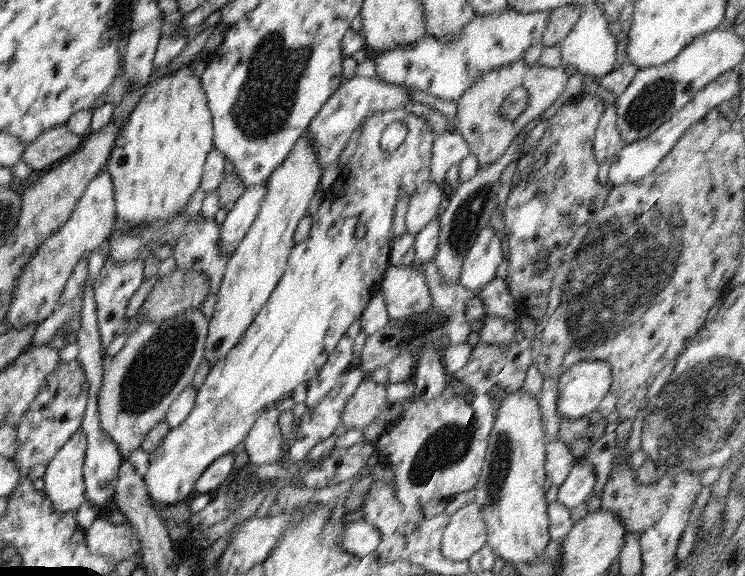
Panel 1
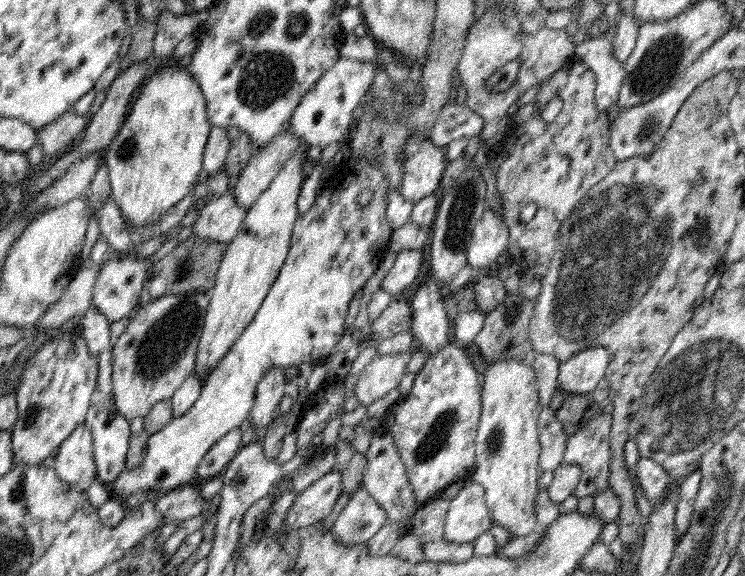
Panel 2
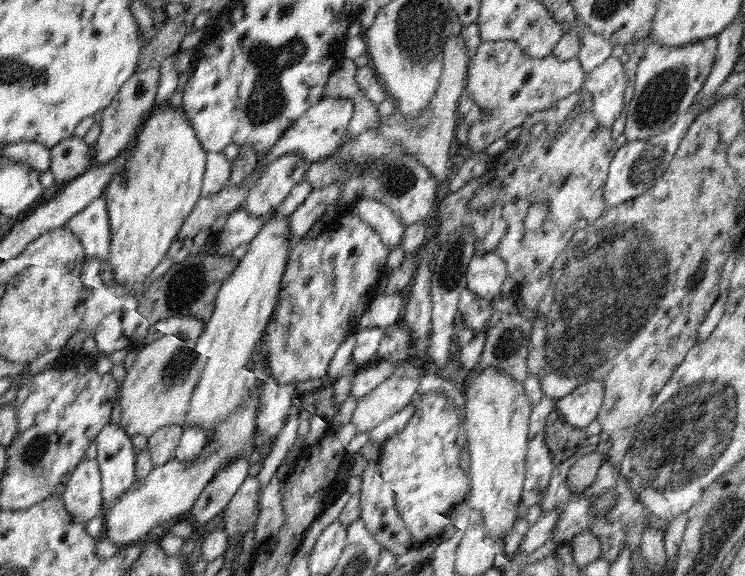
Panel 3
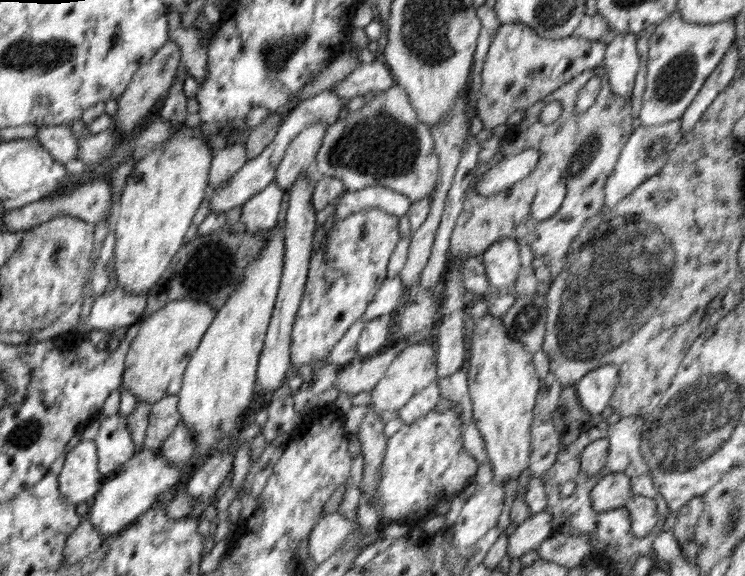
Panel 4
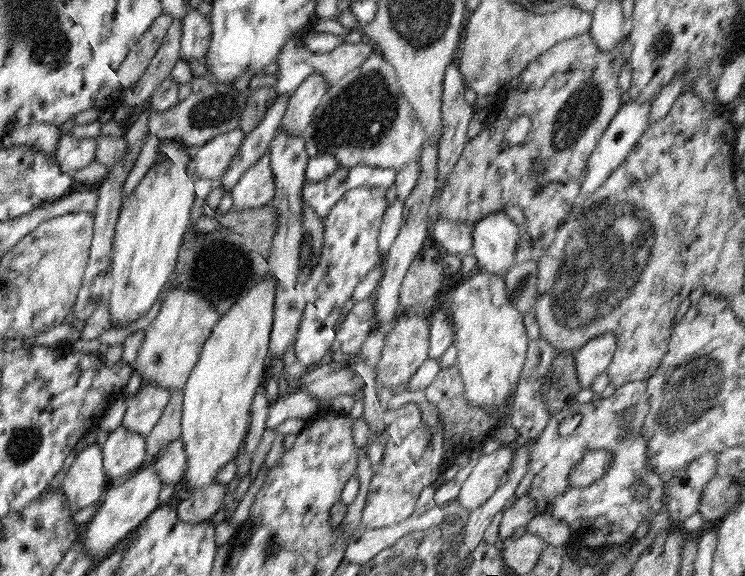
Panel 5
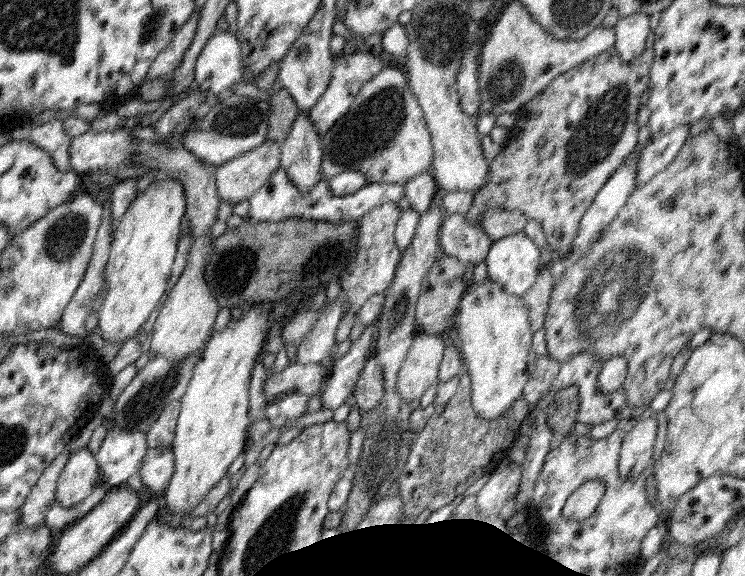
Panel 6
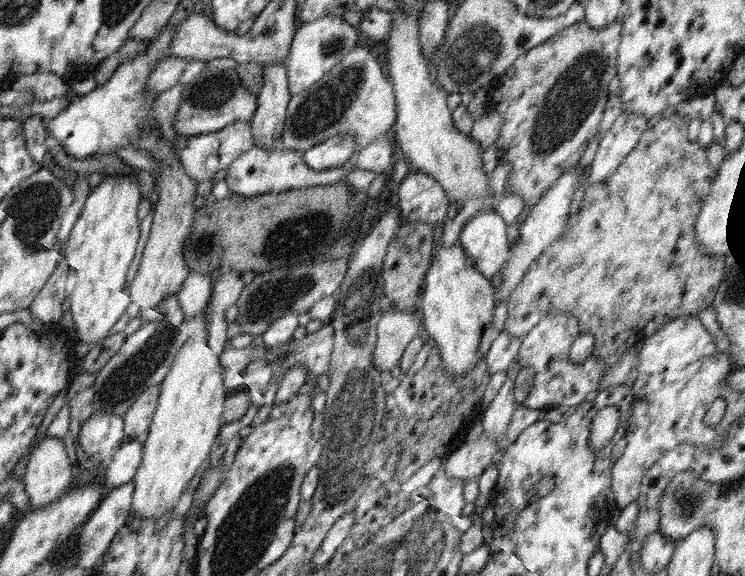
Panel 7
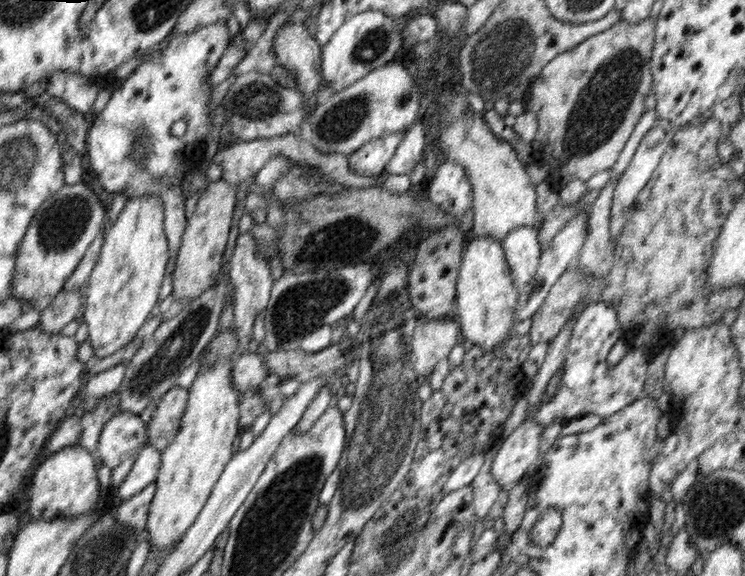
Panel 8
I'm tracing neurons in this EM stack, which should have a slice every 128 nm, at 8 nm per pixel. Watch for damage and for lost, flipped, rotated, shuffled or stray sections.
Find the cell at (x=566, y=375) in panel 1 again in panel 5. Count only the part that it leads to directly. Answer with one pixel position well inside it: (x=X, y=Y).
(x=592, y=360)

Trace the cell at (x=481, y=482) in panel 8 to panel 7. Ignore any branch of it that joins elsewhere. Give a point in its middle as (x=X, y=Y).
(x=448, y=493)

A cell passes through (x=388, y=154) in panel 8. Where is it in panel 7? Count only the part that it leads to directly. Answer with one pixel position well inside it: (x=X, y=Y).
(x=333, y=153)

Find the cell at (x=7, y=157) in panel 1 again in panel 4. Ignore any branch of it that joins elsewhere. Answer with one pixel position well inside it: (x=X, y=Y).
(x=59, y=140)

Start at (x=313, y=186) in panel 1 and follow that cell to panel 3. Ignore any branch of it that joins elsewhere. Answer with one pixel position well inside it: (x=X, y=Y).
(x=248, y=298)

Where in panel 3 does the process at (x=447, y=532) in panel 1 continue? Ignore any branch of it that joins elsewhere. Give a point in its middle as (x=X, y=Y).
(x=476, y=555)

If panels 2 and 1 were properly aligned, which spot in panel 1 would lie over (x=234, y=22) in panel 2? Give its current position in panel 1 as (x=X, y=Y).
(x=238, y=42)

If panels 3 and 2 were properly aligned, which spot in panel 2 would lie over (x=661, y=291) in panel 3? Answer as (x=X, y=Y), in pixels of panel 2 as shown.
(x=667, y=253)

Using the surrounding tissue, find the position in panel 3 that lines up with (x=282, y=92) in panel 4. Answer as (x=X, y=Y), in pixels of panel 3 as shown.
(x=272, y=106)

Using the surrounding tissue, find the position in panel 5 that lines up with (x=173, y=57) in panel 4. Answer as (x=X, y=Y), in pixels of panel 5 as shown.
(x=155, y=42)

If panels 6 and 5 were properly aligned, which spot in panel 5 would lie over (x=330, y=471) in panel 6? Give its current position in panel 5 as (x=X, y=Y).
(x=336, y=468)

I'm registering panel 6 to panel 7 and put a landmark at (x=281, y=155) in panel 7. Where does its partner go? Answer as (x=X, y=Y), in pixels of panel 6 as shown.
(x=316, y=177)

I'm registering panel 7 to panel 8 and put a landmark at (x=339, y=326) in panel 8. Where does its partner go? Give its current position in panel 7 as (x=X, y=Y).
(x=309, y=316)

